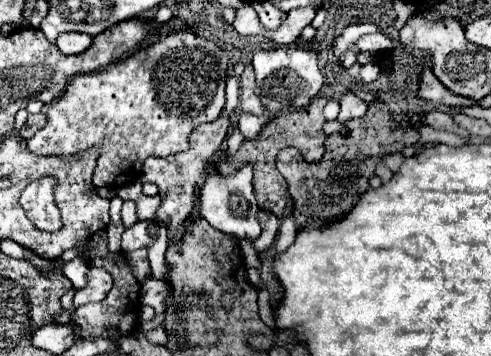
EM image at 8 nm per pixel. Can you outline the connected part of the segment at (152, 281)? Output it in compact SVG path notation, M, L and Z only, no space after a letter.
M148 278L142 282L142 302L150 304L156 310L156 316L152 320L140 322L142 332L154 330L164 324L164 300L168 300L168 296L172 296L172 288L168 282L156 278Z

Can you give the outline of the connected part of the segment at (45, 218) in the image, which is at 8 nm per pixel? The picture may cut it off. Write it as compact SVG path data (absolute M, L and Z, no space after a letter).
M44 176L28 184L28 188L24 188L24 192L20 194L20 206L26 210L28 220L32 220L38 230L56 232L62 226L60 210L54 202L54 190L56 178Z

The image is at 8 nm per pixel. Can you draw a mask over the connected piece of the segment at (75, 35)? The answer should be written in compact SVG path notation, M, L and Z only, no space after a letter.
M64 32L58 36L56 46L64 54L80 54L80 52L86 52L88 46L92 46L92 36L82 32Z

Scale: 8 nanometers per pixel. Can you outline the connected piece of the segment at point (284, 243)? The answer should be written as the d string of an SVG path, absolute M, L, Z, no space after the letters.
M286 216L280 230L278 230L278 236L276 236L276 242L274 242L274 250L276 254L282 254L288 250L288 246L294 242L296 238L296 226L294 226L294 218L292 216Z

